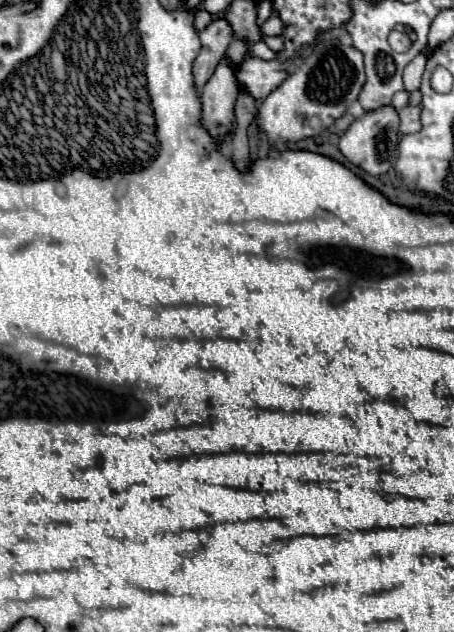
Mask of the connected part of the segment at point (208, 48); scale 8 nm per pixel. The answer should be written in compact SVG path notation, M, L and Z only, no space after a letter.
M215 19L205 31L199 33L199 39L201 39L201 51L193 61L193 79L197 89L201 89L209 81L209 77L221 63L223 53L231 43L231 27L225 19Z

